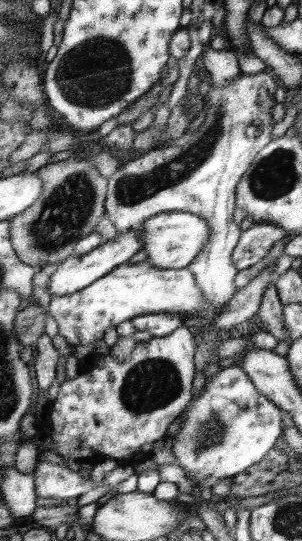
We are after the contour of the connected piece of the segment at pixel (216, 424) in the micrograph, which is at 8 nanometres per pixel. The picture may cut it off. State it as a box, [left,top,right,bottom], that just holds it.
[169,362,283,488]

